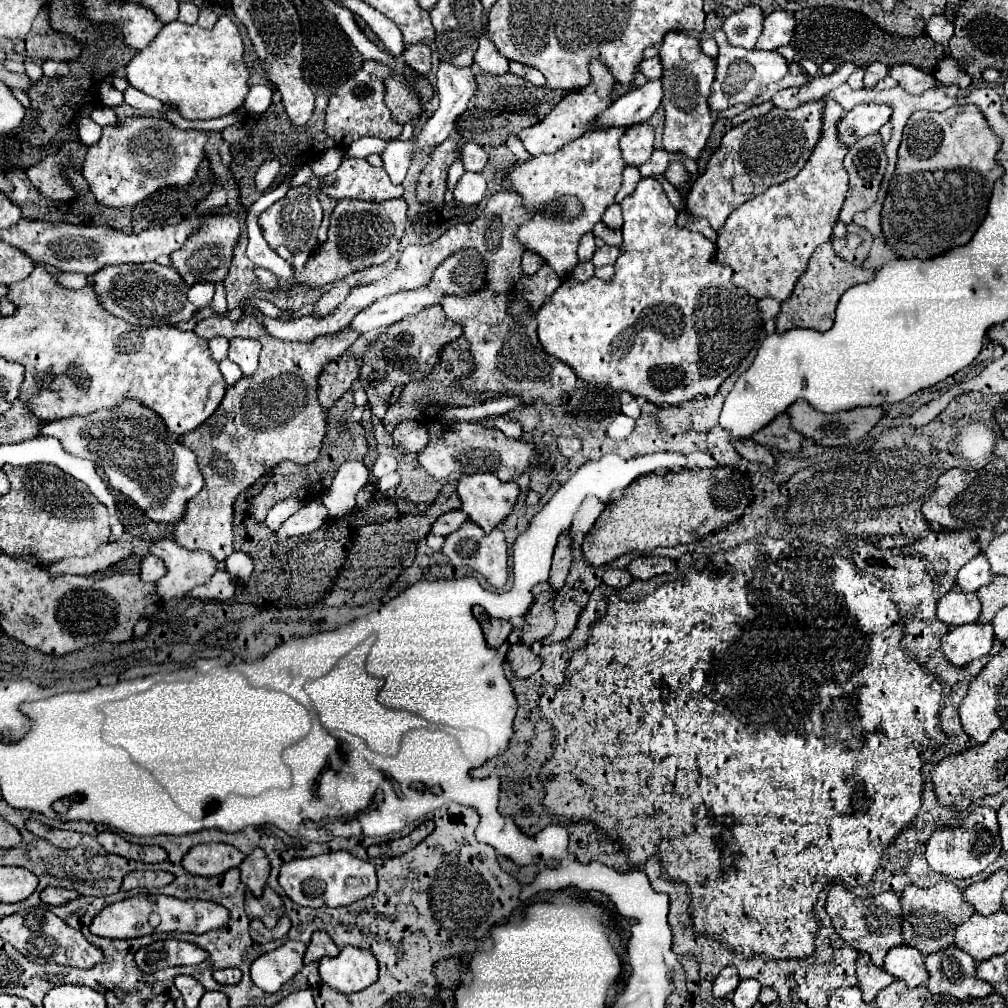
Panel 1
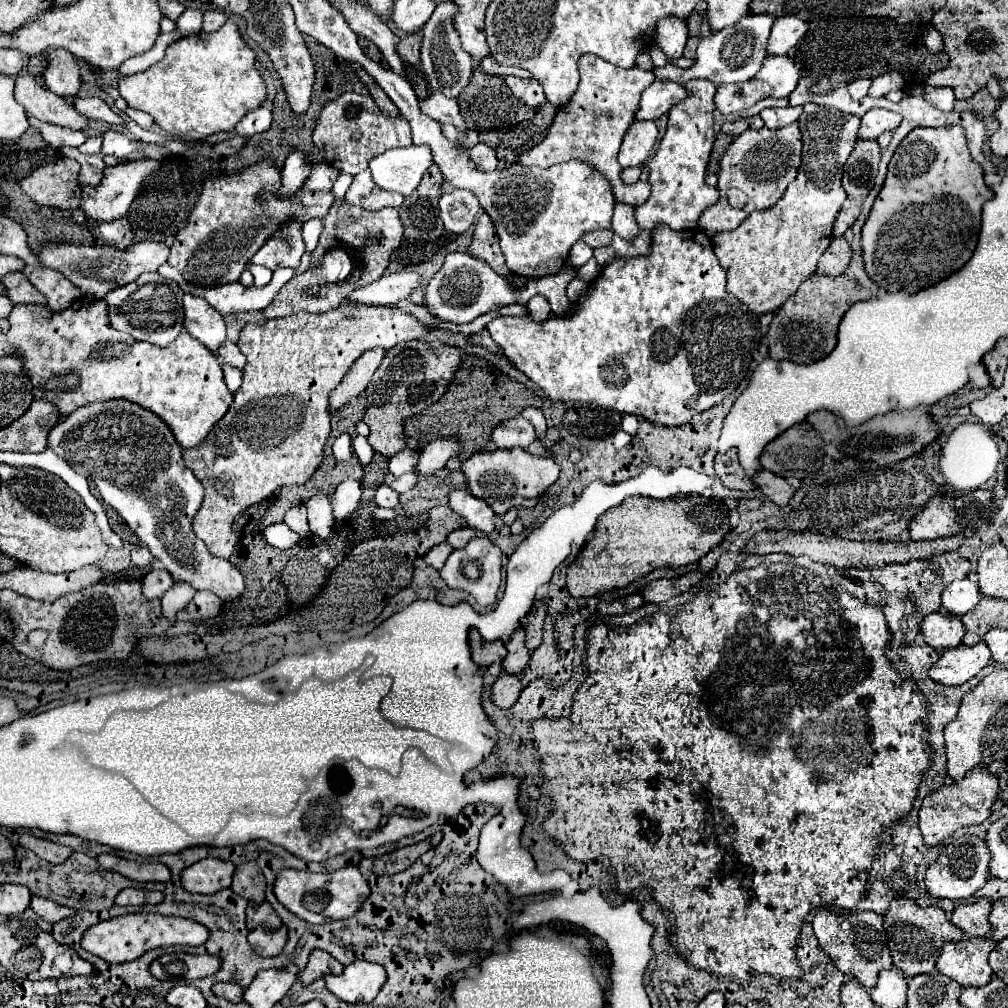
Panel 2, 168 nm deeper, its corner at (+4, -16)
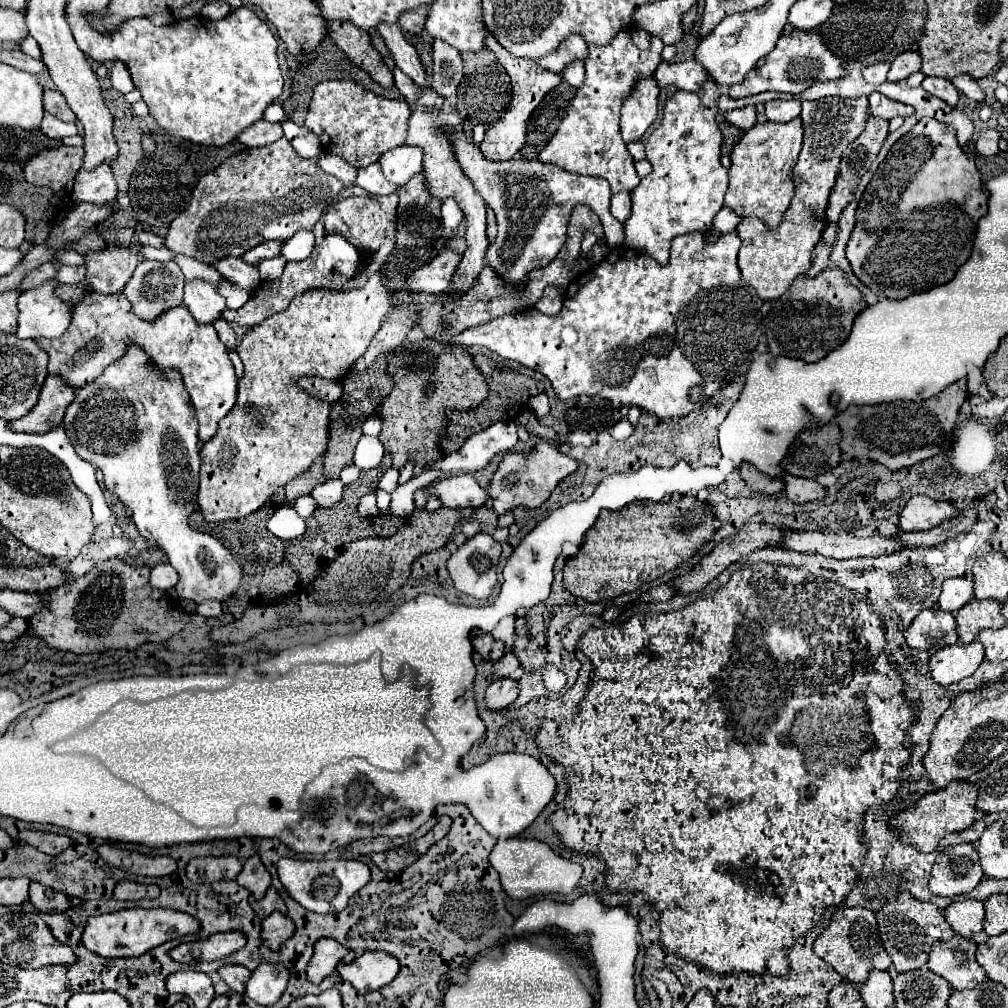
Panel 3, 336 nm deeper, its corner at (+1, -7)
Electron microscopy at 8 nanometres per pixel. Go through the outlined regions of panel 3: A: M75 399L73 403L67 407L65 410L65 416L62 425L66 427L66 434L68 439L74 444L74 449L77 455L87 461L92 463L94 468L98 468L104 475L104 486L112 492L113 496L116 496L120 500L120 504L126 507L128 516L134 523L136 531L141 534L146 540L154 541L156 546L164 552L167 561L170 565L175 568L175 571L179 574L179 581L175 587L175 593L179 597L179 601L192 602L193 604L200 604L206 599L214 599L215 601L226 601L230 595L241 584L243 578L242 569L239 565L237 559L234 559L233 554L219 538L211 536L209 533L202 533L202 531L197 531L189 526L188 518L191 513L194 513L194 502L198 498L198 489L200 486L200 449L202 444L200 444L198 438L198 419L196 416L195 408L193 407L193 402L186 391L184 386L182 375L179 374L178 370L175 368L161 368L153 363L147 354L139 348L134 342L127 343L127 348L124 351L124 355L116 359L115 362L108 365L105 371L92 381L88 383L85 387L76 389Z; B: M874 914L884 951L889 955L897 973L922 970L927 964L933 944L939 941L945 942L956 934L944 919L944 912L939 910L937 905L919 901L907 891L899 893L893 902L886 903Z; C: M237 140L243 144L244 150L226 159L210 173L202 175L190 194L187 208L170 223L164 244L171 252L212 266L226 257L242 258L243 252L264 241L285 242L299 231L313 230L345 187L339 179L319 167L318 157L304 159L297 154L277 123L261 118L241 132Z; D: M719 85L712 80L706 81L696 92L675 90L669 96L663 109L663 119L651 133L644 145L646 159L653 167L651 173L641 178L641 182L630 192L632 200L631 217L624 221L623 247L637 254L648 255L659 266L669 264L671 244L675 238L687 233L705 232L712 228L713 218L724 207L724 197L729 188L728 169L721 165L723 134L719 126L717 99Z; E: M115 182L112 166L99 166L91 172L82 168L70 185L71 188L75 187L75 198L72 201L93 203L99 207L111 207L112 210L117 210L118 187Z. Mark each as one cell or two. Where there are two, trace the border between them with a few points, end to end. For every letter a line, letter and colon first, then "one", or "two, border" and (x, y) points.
A: one
B: one
C: two, border (283, 136), (262, 146), (244, 148)
D: one
E: one

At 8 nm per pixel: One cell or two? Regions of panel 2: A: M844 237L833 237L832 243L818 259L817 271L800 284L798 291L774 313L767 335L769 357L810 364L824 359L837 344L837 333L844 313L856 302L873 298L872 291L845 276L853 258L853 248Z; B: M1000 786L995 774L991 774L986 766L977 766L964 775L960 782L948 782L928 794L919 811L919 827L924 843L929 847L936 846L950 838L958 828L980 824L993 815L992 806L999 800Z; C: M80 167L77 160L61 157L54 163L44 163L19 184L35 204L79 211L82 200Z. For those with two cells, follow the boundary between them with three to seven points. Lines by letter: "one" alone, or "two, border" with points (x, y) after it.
A: two, border (816, 271), (829, 275), (844, 275)
B: one
C: one

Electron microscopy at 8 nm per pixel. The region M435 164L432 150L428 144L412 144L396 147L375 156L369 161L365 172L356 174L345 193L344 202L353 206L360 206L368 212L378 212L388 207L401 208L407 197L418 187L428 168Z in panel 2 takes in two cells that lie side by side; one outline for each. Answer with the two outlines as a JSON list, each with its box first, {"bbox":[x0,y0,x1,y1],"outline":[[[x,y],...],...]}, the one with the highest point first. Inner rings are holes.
[{"bbox":[368,144,435,197],"outline":[[[412,144],[375,156],[369,161],[368,169],[379,188],[407,197],[432,164],[435,162],[428,144]]]},{"bbox":[344,169,405,212],"outline":[[[367,169],[356,174],[345,193],[344,202],[353,206],[360,206],[368,212],[378,212],[388,207],[401,208],[405,197],[396,192],[379,188]]]}]

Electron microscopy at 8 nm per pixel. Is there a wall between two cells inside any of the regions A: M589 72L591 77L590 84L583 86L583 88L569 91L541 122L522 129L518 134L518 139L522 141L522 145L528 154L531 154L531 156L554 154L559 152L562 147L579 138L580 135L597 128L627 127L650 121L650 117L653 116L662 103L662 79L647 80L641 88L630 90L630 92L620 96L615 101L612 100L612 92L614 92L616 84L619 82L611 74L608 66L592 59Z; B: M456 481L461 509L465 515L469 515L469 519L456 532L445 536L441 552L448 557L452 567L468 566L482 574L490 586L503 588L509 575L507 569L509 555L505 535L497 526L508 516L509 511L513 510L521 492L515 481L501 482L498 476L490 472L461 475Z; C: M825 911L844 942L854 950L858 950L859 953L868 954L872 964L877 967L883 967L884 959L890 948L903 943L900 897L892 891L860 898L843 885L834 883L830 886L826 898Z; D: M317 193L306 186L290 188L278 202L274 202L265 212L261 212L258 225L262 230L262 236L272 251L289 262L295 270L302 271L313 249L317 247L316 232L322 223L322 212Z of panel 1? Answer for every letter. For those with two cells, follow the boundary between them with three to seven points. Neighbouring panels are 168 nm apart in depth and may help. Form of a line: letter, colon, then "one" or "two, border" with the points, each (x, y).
A: two, border (615, 101), (597, 117), (595, 124), (598, 127)
B: two, border (469, 519), (487, 532), (496, 527)
C: one
D: one

